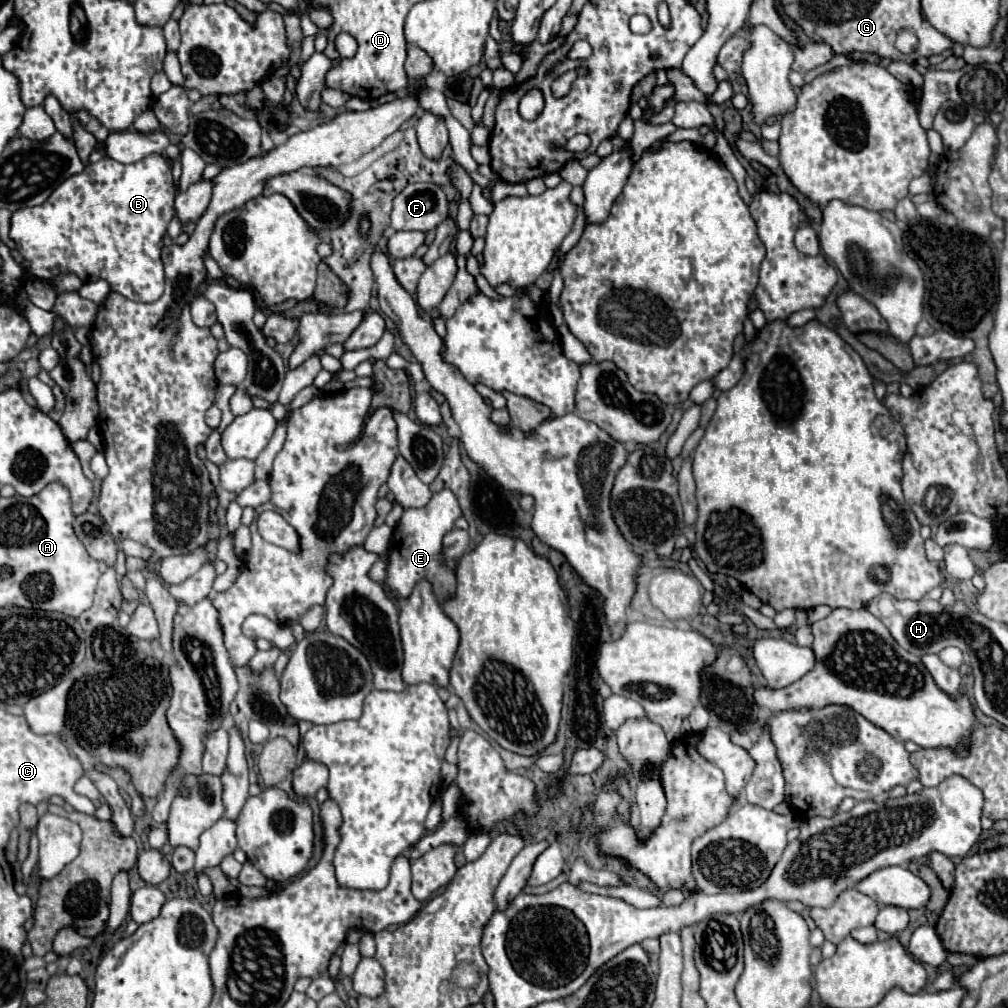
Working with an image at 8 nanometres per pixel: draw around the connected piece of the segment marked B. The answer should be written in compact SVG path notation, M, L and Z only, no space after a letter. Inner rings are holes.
M150 155L150 157L142 159L142 161L132 163L132 165L122 165L122 163L114 161L114 159L100 159L98 163L86 165L86 169L82 173L68 177L60 187L56 187L52 191L52 195L40 207L24 207L24 209L14 211L14 215L12 215L12 227L10 227L10 237L16 241L16 249L24 257L22 269L26 273L36 273L38 279L52 279L58 273L76 273L80 277L80 281L90 283L90 281L104 279L110 285L112 291L116 291L116 293L120 293L120 295L124 295L124 297L128 297L132 301L152 303L152 301L156 301L164 293L164 265L162 265L162 259L160 259L160 249L164 245L162 243L162 235L164 235L168 223L174 217L174 197L176 197L176 191L172 187L170 165L168 165L168 161L162 155Z

